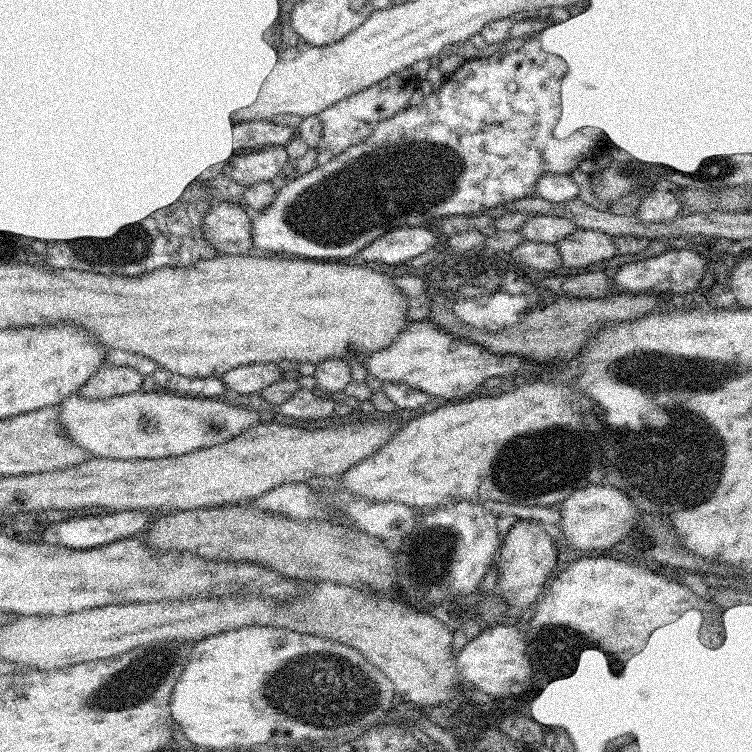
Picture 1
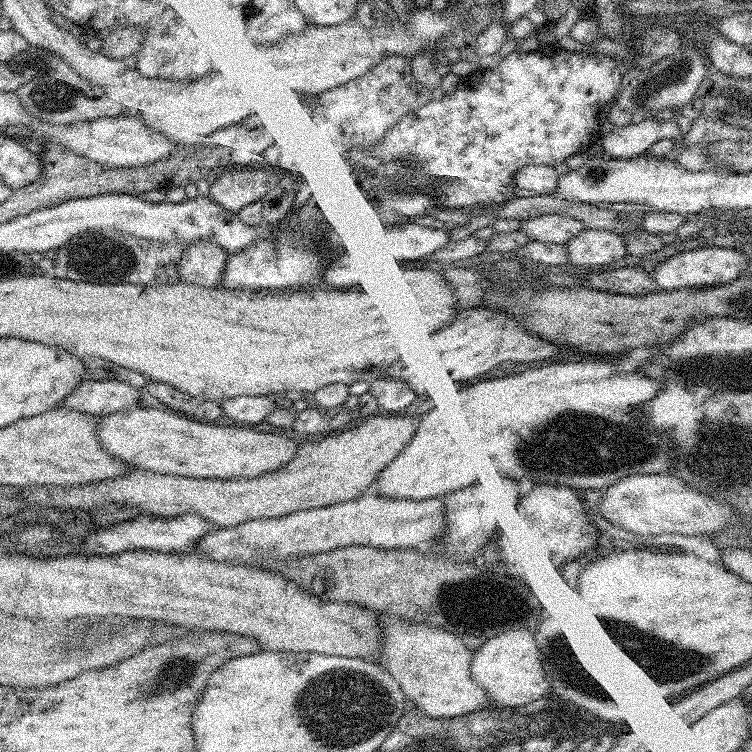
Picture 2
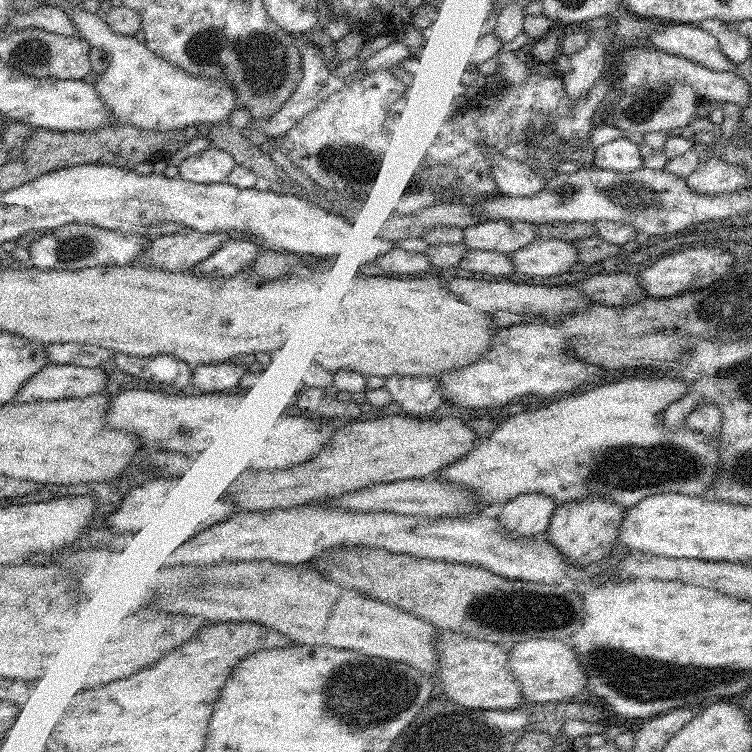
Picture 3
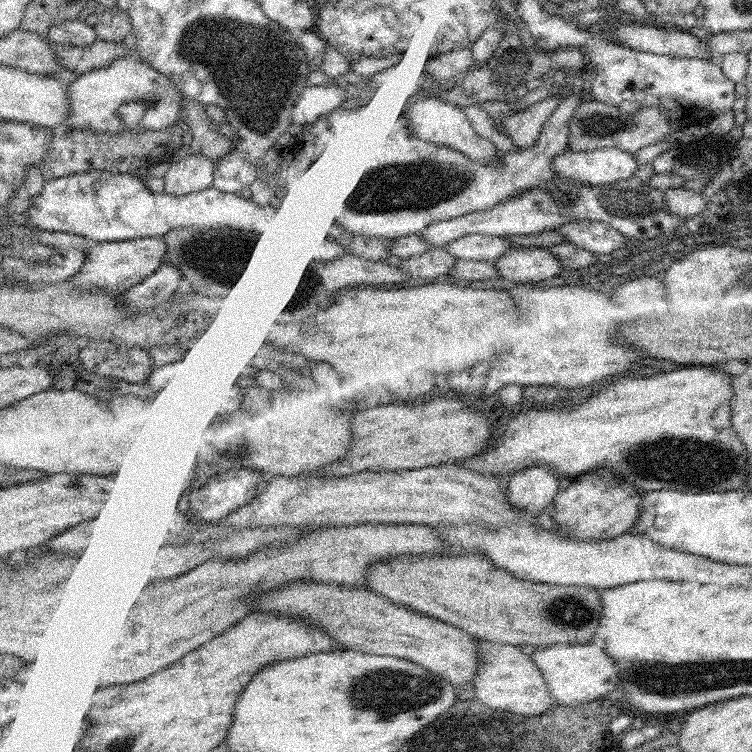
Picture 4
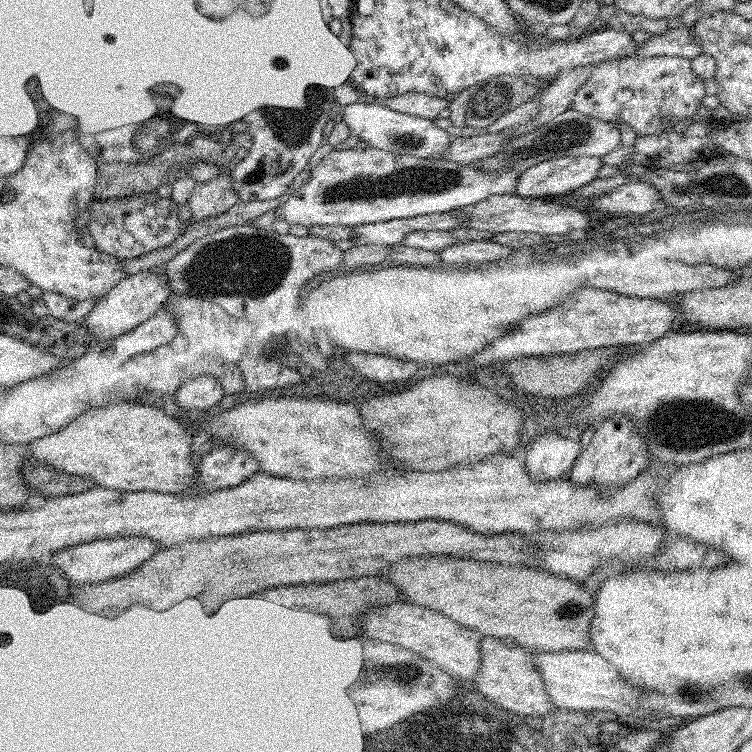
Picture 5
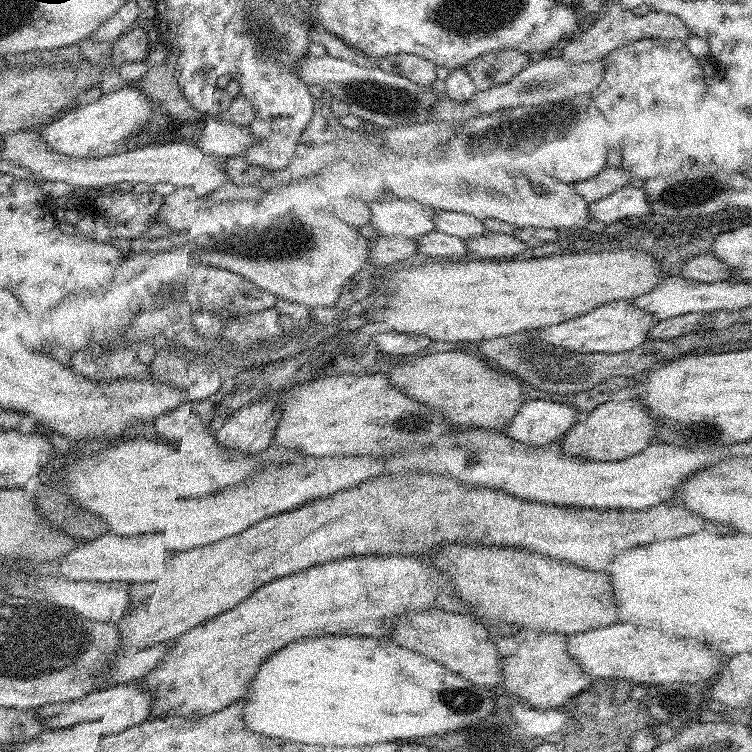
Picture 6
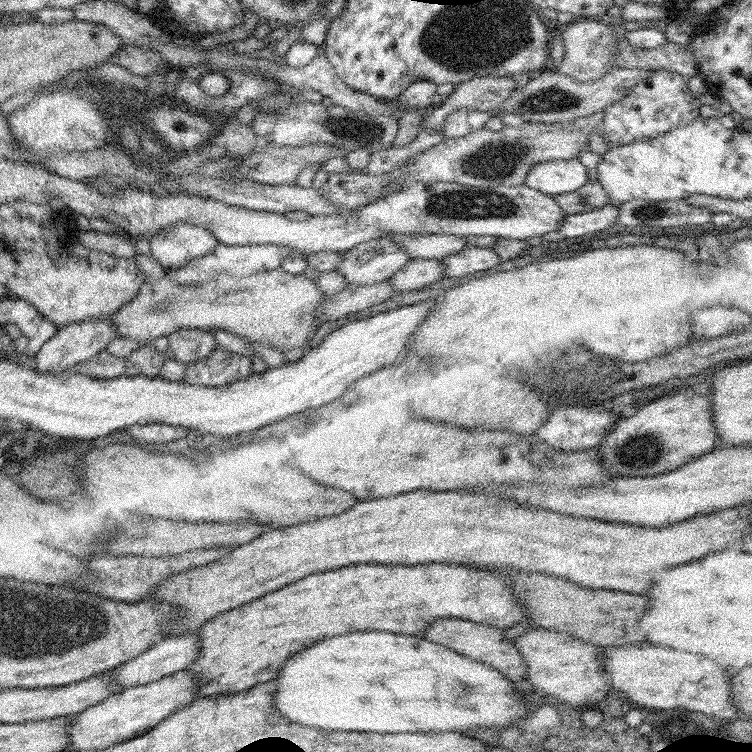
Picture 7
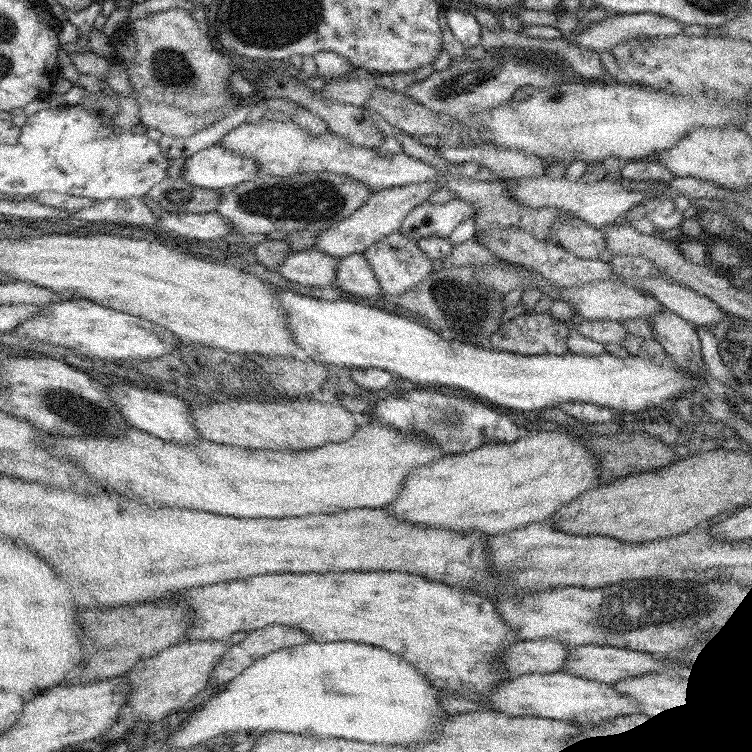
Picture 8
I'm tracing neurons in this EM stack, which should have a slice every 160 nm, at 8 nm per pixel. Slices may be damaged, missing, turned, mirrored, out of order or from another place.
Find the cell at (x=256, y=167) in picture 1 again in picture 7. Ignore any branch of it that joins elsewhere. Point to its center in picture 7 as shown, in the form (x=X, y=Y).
(x=176, y=246)

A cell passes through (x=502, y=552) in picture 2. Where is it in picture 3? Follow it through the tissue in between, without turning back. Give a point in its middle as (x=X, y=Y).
(x=585, y=531)

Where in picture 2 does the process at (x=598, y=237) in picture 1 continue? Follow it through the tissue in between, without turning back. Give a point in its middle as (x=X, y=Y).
(x=591, y=247)

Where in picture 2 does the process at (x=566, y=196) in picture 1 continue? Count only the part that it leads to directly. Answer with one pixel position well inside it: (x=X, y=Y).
(x=535, y=179)

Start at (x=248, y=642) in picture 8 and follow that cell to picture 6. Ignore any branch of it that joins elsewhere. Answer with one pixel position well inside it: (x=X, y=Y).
(x=463, y=646)

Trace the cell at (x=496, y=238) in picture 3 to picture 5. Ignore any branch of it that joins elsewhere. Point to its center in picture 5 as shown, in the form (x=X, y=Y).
(x=432, y=241)

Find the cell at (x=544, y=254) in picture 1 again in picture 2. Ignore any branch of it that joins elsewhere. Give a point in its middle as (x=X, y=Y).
(x=547, y=253)

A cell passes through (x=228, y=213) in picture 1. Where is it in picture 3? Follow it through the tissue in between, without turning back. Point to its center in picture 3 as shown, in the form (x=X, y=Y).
(x=185, y=251)

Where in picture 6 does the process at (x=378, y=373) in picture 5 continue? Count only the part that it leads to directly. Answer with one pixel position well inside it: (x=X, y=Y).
(x=393, y=343)

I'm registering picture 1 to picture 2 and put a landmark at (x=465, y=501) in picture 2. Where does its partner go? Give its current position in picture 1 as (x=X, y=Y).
(x=474, y=510)

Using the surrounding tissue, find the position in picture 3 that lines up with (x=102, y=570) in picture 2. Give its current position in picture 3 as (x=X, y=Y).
(x=88, y=556)

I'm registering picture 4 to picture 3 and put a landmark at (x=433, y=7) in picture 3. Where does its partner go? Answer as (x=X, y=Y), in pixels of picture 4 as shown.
(x=458, y=24)

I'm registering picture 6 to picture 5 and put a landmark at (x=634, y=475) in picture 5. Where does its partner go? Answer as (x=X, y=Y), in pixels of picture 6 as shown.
(x=613, y=465)

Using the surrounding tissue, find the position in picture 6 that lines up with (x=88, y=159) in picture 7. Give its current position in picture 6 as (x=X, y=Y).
(x=93, y=167)

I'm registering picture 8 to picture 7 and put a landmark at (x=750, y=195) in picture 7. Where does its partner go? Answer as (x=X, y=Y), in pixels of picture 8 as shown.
(x=1, y=188)

